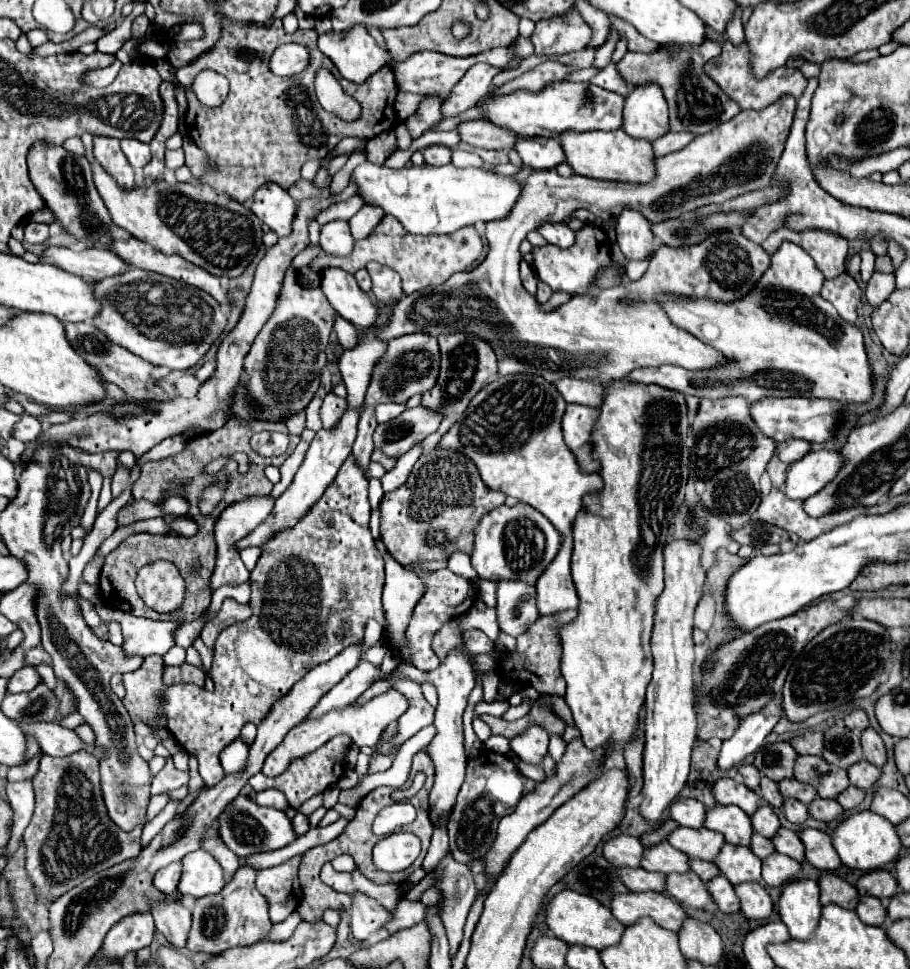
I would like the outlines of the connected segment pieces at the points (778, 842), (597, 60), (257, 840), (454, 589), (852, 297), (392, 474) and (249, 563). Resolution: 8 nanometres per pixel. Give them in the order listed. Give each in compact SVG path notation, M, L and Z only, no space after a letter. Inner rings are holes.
M778 829L776 835L770 839L774 843L774 849L782 855L788 855L796 861L804 859L804 849L802 849L802 841L798 841L798 835L790 829Z
M612 29L612 31L610 31L610 37L608 37L608 43L602 45L602 47L596 51L596 55L594 55L594 63L592 63L594 69L604 69L604 67L610 63L610 57L612 57L612 51L614 51L616 41L618 41L618 33L614 33L614 29Z
M238 795L234 801L230 801L226 805L226 809L218 815L216 823L220 829L220 837L242 859L248 855L254 855L258 851L280 849L296 839L294 831L292 831L292 821L284 815L284 811L272 809L272 807L260 807L250 797L244 797L244 795Z
M450 569L434 571L434 573L428 573L428 575L422 575L422 577L428 585L428 591L426 591L426 597L422 597L422 601L418 601L412 619L408 624L406 639L410 641L410 647L406 651L410 651L410 657L412 657L412 661L418 669L434 671L438 667L440 659L432 651L432 637L440 631L440 627L446 621L450 621L456 615L456 611L458 611L458 615L462 615L462 613L466 613L466 609L470 609L474 605L476 591L474 591L474 585L468 579L452 573ZM466 601L468 601L468 607L466 607Z
M842 273L836 279L824 281L822 297L838 309L842 319L846 319L850 323L856 321L856 317L858 317L856 307L860 303L860 287L850 275Z
M416 443L406 455L402 455L402 457L398 459L398 465L380 479L382 489L384 489L384 491L394 491L394 489L398 489L398 487L408 479L410 469L412 469L412 465L416 463L416 459L418 459L420 455L422 455L422 445Z
M248 547L248 549L242 549L242 551L240 551L242 561L244 561L244 565L246 565L250 571L254 569L254 565L256 565L260 553L262 553L260 547Z

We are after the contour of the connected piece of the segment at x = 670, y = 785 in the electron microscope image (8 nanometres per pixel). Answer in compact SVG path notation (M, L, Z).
M670 541L664 549L666 589L656 601L656 617L652 631L654 673L646 693L646 745L644 745L644 801L642 815L656 823L664 809L682 791L690 771L690 751L696 741L696 713L692 691L692 663L694 663L694 609L702 597L706 579L700 567L700 545L690 541Z

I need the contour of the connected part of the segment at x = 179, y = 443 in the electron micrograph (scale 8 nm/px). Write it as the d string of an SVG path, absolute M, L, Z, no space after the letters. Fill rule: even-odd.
M182 436L170 437L153 447L148 453L140 457L136 463L141 467L148 461L157 461L175 455L182 451L184 447L186 447L186 440Z

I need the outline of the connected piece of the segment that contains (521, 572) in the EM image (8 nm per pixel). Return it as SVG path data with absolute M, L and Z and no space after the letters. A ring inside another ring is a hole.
M516 503L514 507L500 505L488 511L474 529L474 549L472 549L472 567L480 579L488 581L528 581L530 585L542 575L546 565L554 559L562 545L562 535L550 525L550 521L526 503Z

